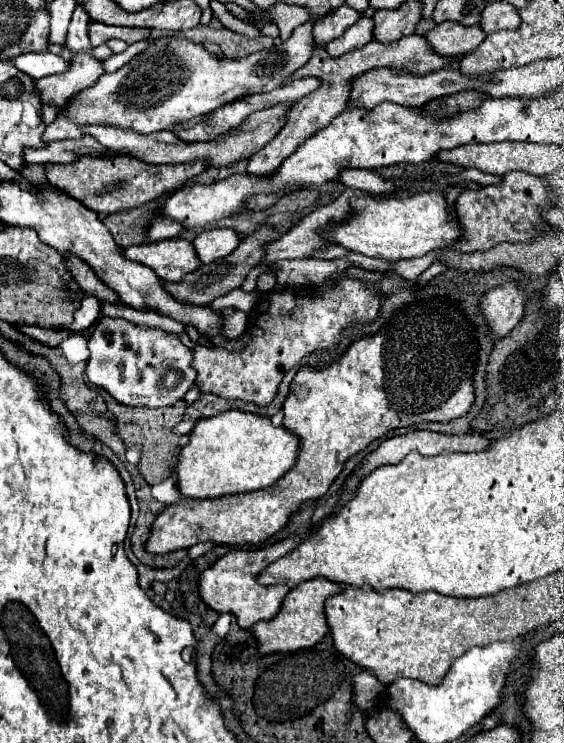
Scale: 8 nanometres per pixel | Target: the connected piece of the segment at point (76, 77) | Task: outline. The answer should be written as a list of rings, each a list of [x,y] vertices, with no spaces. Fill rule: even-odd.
[[[76,8],[74,10],[74,16],[72,16],[72,22],[70,22],[70,28],[68,28],[68,40],[66,40],[66,48],[72,52],[72,58],[70,58],[70,66],[66,72],[62,74],[50,74],[50,76],[44,76],[44,78],[38,78],[34,80],[34,90],[38,92],[38,98],[42,104],[50,104],[60,112],[66,110],[66,104],[82,90],[90,88],[96,84],[96,80],[104,74],[104,66],[102,66],[102,60],[90,56],[90,50],[94,48],[90,44],[90,38],[88,38],[88,20],[90,16],[84,12],[84,8]]]

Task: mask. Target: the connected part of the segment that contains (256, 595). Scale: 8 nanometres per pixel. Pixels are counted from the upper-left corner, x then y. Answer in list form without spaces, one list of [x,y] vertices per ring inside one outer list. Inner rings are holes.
[[[308,534],[294,536],[294,538],[286,538],[286,540],[280,540],[280,542],[272,544],[272,546],[266,546],[266,548],[232,550],[232,552],[224,554],[222,558],[218,558],[210,568],[206,568],[206,570],[198,576],[198,592],[200,592],[200,598],[202,598],[212,610],[216,610],[218,614],[224,614],[224,612],[234,614],[236,620],[238,620],[238,624],[240,624],[240,628],[246,628],[246,630],[252,628],[256,622],[274,618],[274,616],[278,614],[278,608],[282,606],[282,600],[284,600],[284,596],[288,594],[290,588],[288,588],[288,586],[282,586],[282,584],[280,584],[280,586],[258,586],[258,584],[256,584],[256,576],[258,576],[260,570],[264,570],[272,560],[278,560],[280,556],[284,556],[286,552],[290,552],[290,550],[294,548],[294,544],[300,542],[304,536],[308,536]]]

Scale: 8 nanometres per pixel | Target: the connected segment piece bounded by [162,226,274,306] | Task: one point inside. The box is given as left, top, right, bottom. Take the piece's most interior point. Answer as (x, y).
(200, 287)

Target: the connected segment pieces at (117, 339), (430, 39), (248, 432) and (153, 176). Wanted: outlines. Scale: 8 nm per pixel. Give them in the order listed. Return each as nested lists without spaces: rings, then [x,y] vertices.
[[[100,318],[92,334],[88,334],[90,358],[86,376],[90,384],[106,390],[118,404],[162,408],[176,404],[196,380],[192,368],[192,350],[178,336],[160,328],[134,324],[124,318]]]
[[[442,22],[428,30],[424,38],[438,56],[464,56],[472,52],[486,34],[480,26],[468,28],[456,22]]]
[[[228,410],[210,418],[200,418],[188,434],[188,442],[178,452],[174,466],[176,486],[182,496],[218,498],[272,486],[296,462],[298,442],[282,426],[272,426],[264,416]]]
[[[128,154],[116,156],[82,156],[70,164],[46,164],[46,178],[54,188],[62,188],[72,198],[80,200],[96,212],[122,212],[138,208],[170,190],[180,188],[188,178],[206,170],[206,160],[194,160],[184,164],[148,164]]]

